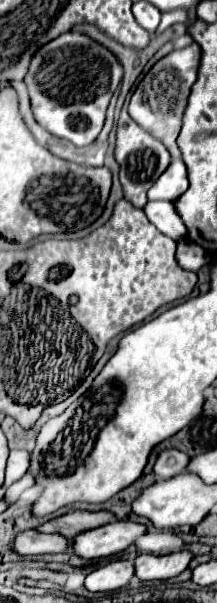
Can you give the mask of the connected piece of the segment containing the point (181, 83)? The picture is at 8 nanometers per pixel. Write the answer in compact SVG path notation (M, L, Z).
M191 43L183 49L175 49L163 59L159 59L147 75L141 79L137 89L131 95L129 101L129 115L143 127L147 129L155 139L163 141L167 151L171 153L171 159L181 157L179 147L177 147L177 135L181 129L181 117L187 107L187 97L191 93L191 87L197 79L197 69L201 61L201 47L197 43Z

